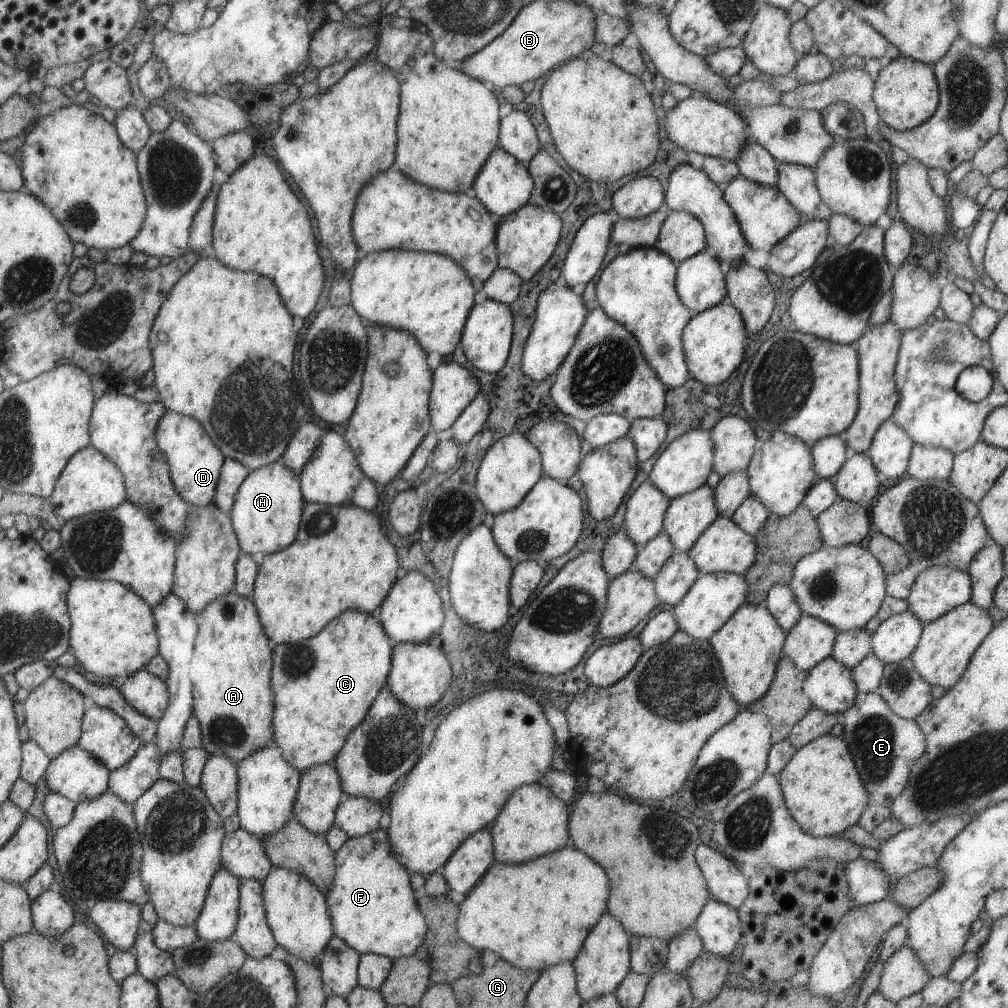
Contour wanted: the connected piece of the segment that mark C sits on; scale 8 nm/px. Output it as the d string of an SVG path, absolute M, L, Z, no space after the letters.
M345 610L339 616L335 616L331 622L327 622L327 626L315 634L313 638L307 638L303 642L295 642L295 644L275 644L273 648L273 666L271 666L269 688L272 692L273 710L271 715L272 740L280 748L283 758L299 772L316 764L333 762L336 754L343 746L346 736L350 730L355 728L367 716L366 712L371 706L375 695L383 684L386 684L386 678L390 671L391 660L391 639L381 626L380 620L376 620L371 613L361 612L358 610Z

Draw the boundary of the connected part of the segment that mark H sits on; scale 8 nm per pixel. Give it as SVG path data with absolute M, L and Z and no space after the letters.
M280 460L249 471L228 512L241 552L266 555L289 546L295 540L304 501L298 476Z

